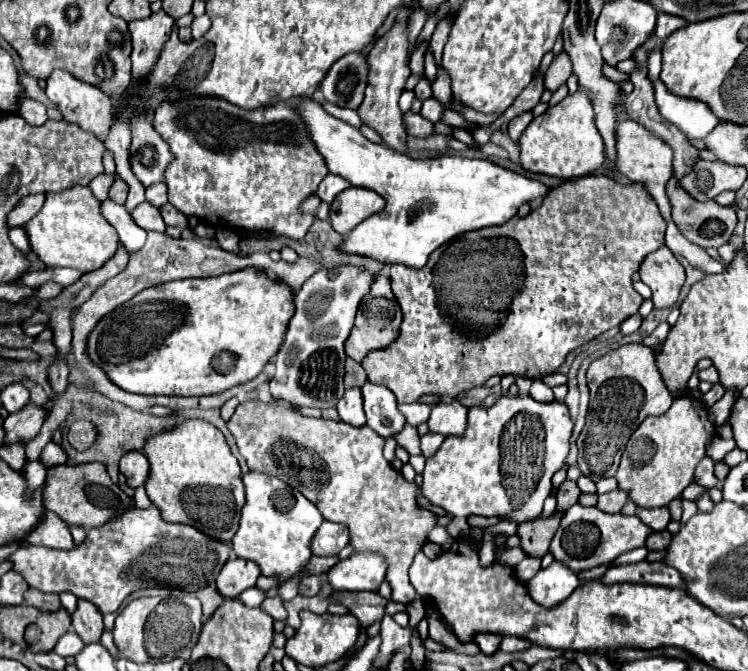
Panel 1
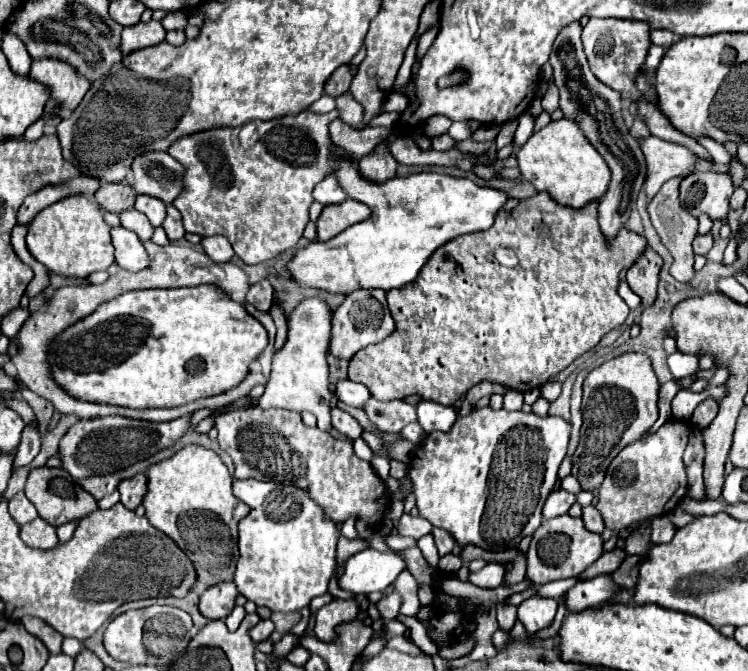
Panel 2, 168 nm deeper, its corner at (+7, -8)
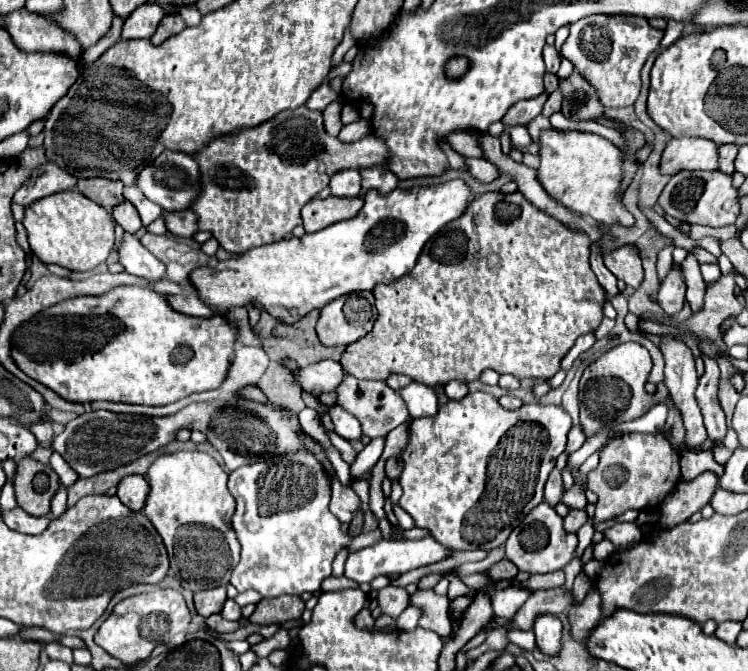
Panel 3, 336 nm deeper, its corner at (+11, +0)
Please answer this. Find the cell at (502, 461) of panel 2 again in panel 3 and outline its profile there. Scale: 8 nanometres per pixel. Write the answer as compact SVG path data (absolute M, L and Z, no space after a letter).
M468 392L462 400L448 400L446 404L442 404L438 408L436 416L430 418L416 418L410 424L410 444L406 446L406 450L400 454L402 462L404 462L404 470L400 474L400 486L402 486L402 496L398 500L400 508L404 508L412 518L414 524L418 528L424 528L430 532L430 536L434 536L440 544L452 548L452 550L492 550L498 548L506 542L506 538L510 536L512 528L516 524L520 524L520 520L534 508L538 506L544 498L544 484L546 478L550 474L550 470L556 464L556 458L566 450L566 434L572 428L572 420L568 416L568 412L560 406L542 406L542 404L524 404L518 410L506 410L498 404L498 400L492 394L486 392Z

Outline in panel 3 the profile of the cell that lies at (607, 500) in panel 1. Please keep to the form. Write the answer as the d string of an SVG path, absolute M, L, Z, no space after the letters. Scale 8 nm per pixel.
M570 510L568 516L564 518L564 530L566 532L576 532L584 522L588 522L586 512L582 512L582 510Z

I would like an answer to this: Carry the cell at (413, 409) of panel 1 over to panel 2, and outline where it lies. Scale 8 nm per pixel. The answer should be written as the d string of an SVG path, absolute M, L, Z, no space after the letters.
M372 398L366 402L366 414L382 432L400 432L404 426L416 422L416 406L400 400L378 402Z

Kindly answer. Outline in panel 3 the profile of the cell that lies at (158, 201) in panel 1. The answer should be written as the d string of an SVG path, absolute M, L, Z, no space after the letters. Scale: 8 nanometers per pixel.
M128 186L128 188L124 190L124 198L130 200L130 202L136 206L136 210L138 210L138 214L140 214L144 226L152 224L152 222L162 214L162 208L160 208L158 204L150 202L136 186Z

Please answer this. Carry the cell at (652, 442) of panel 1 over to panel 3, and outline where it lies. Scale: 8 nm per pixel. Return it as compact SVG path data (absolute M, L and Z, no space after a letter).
M622 434L600 448L598 466L588 472L586 488L598 494L596 520L606 522L628 510L658 506L680 482L680 454L662 434Z

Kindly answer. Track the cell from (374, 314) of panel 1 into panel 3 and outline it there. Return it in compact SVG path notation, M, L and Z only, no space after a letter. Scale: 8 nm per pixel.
M354 292L340 296L320 308L316 334L324 346L352 344L364 338L376 320L372 292Z

